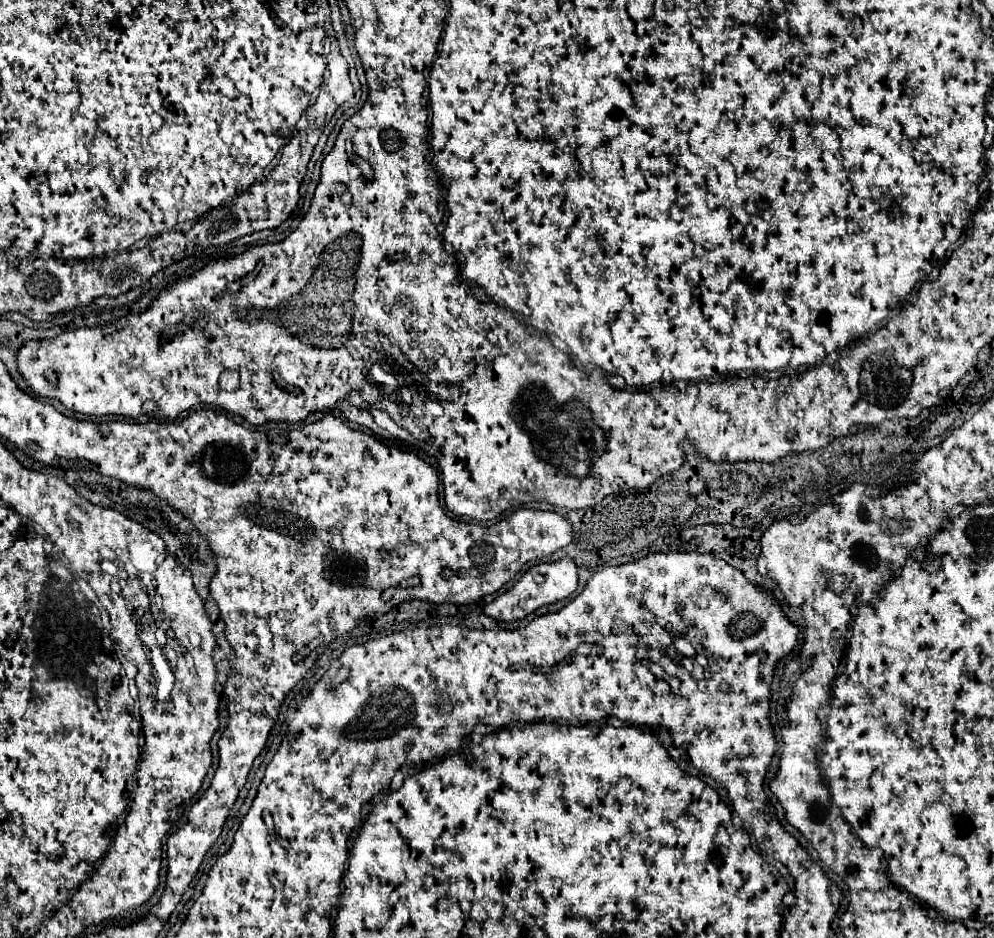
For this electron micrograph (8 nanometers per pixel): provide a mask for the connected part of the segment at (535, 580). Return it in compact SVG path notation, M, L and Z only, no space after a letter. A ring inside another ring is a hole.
M566 557L556 563L540 563L540 565L530 567L510 591L502 593L498 599L488 603L484 607L484 613L494 619L500 619L500 621L518 621L542 605L556 603L560 599L570 597L576 591L576 587L578 587L578 573L576 573L576 565L572 559Z

